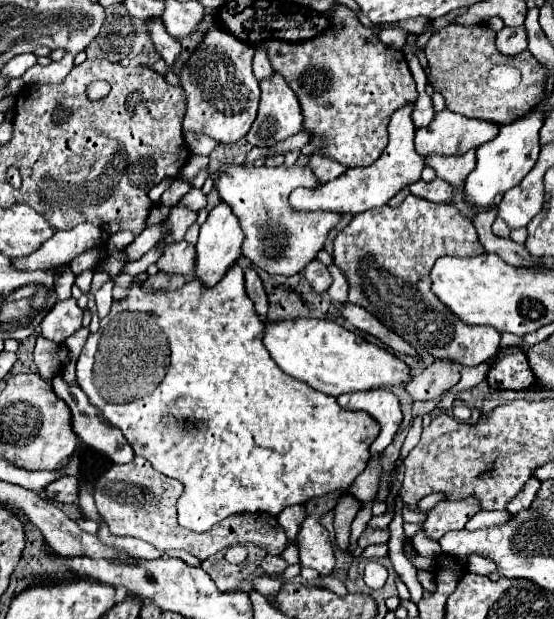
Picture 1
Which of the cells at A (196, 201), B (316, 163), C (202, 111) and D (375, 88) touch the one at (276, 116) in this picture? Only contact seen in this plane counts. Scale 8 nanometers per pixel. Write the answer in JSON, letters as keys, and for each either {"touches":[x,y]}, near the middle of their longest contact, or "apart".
{"A":"apart","B":"apart","C":{"touches":[257,108]},"D":{"touches":[294,93]}}

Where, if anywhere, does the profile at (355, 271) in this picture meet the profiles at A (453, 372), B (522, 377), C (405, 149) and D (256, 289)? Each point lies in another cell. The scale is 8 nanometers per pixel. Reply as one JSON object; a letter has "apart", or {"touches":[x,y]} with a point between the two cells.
{"A":{"touches":[448,359]},"B":{"touches":[496,354]},"C":{"touches":[370,208]},"D":"apart"}

